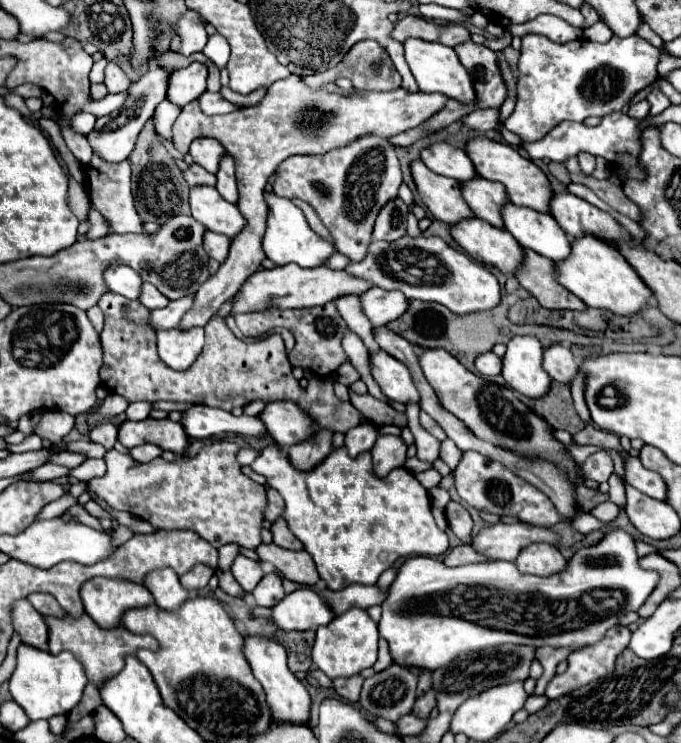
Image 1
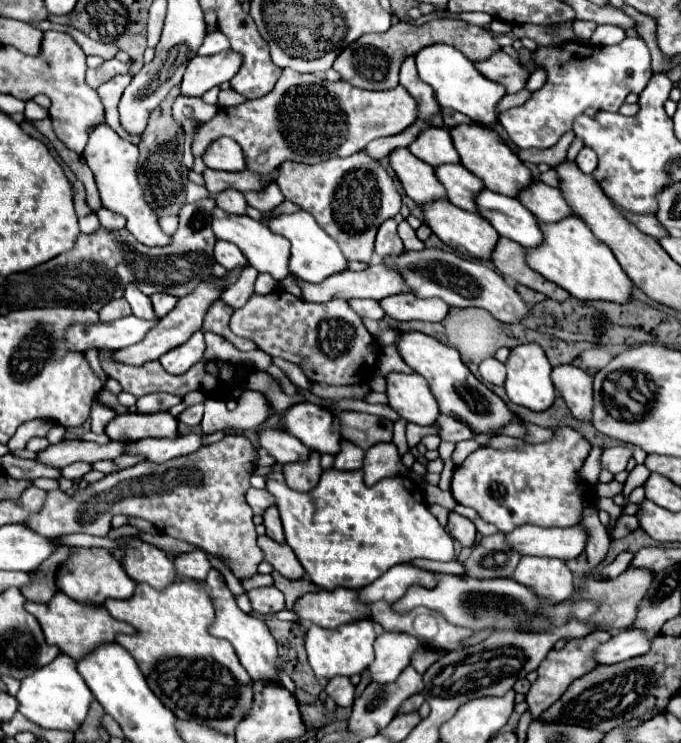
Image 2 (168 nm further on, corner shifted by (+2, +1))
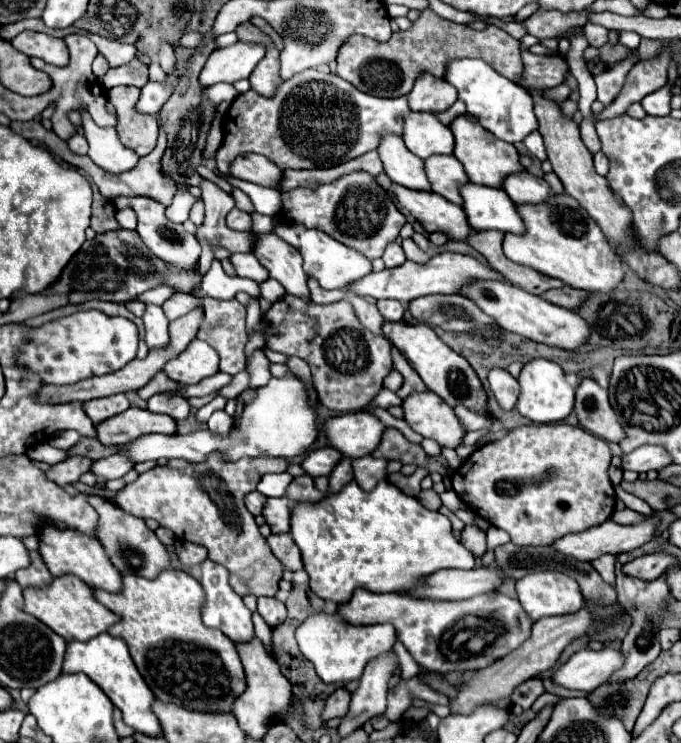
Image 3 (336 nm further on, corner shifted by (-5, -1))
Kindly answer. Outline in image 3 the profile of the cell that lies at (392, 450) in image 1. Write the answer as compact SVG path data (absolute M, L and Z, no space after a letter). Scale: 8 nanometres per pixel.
M371 455L353 459L353 479L363 491L371 491L381 479L385 479L385 459L375 459Z

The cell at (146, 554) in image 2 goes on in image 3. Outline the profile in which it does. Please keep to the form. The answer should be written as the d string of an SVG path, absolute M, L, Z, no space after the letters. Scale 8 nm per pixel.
M91 493L91 497L87 499L91 503L91 507L99 513L99 523L95 527L95 535L97 539L103 543L103 549L107 553L107 557L111 559L111 563L121 571L121 573L135 573L147 579L153 579L161 569L169 567L169 553L165 549L165 545L157 539L157 535L145 525L143 519L125 513L123 509L119 509L117 505L109 503L107 499L103 499L97 493Z

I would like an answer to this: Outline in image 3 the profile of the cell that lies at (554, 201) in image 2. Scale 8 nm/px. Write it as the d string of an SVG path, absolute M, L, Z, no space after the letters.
M529 171L507 175L501 183L501 189L505 189L505 193L511 197L515 205L541 203L551 195L551 187L547 185L547 181L531 175Z

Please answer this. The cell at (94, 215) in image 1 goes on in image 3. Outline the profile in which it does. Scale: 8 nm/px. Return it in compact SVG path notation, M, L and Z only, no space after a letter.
M131 207L121 209L121 211L117 213L117 219L119 219L119 225L121 225L121 227L125 227L125 229L135 229L137 219L135 219L135 211L133 211Z

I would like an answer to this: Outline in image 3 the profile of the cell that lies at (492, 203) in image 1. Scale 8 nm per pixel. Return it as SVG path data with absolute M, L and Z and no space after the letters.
M431 155L425 159L425 173L433 193L455 205L463 203L463 199L459 199L459 187L469 179L463 171L463 165L453 155Z

